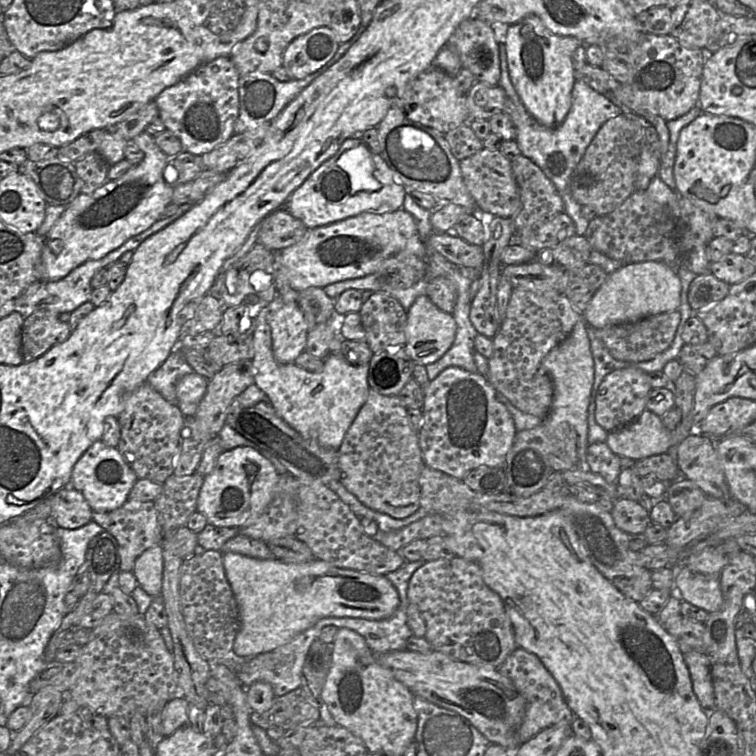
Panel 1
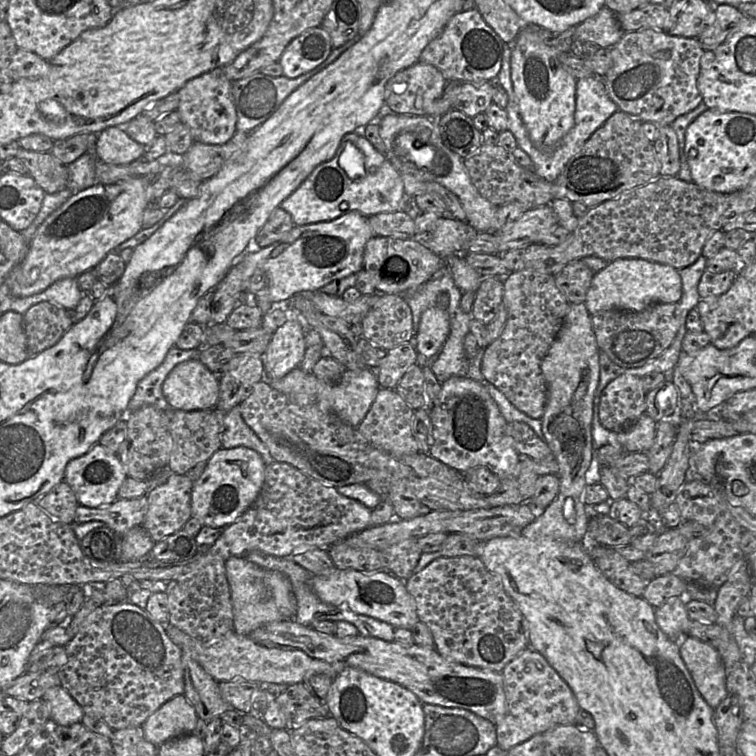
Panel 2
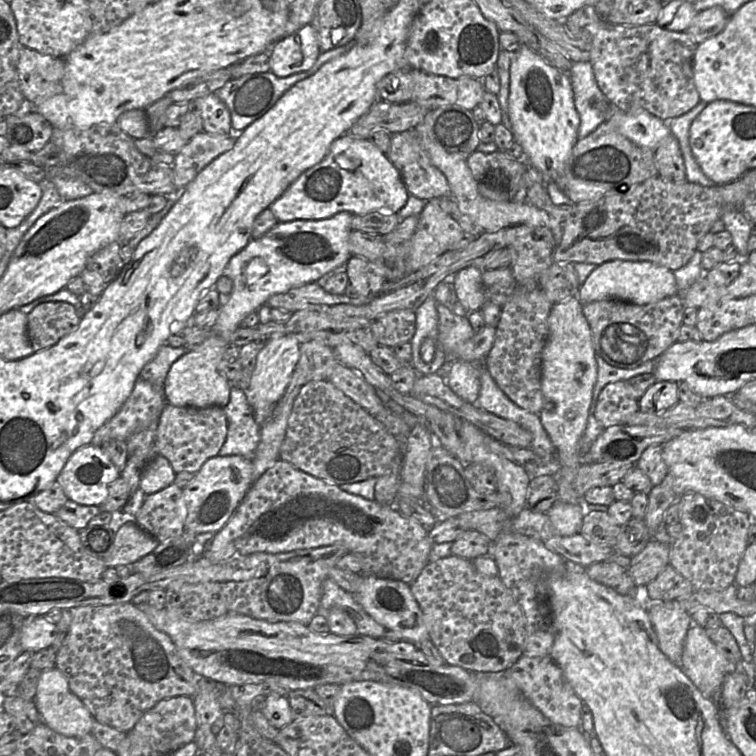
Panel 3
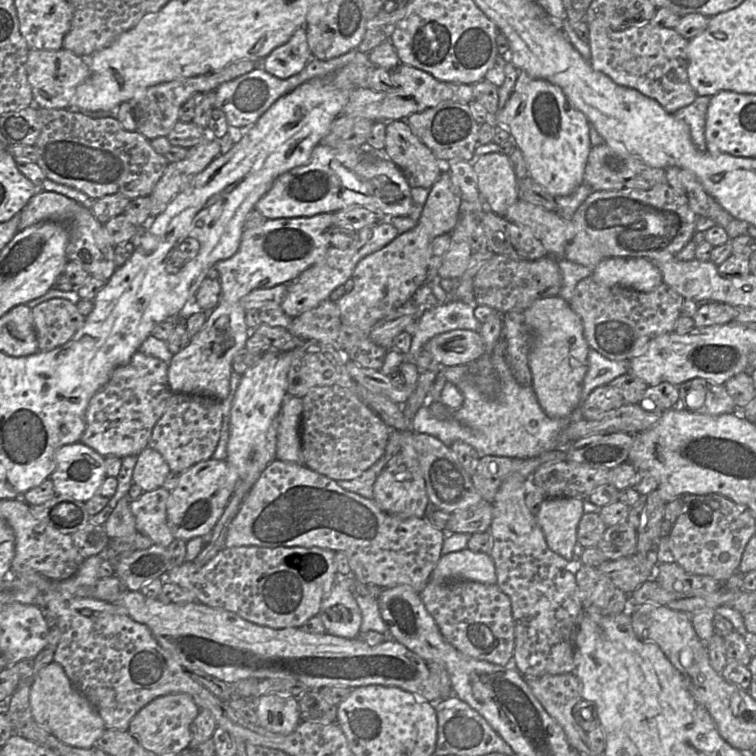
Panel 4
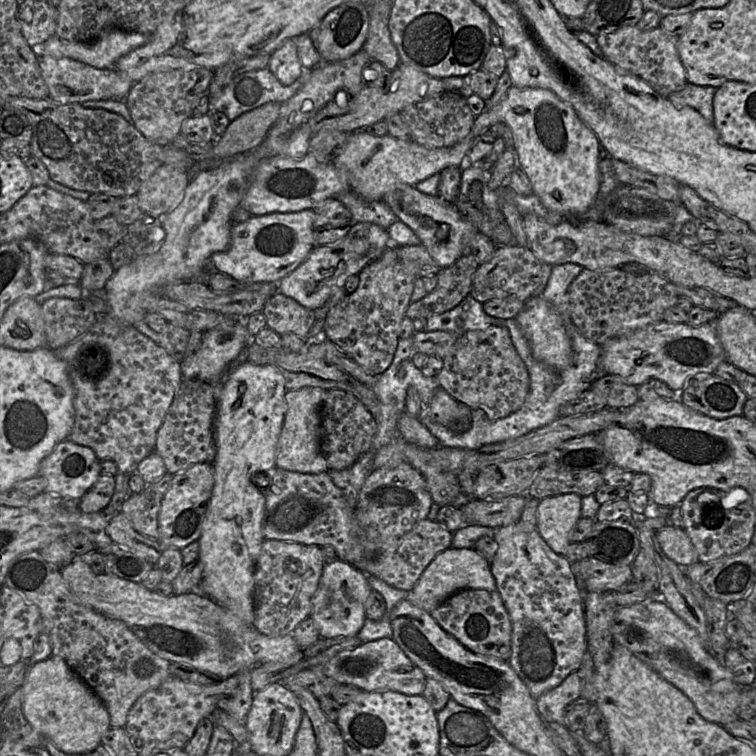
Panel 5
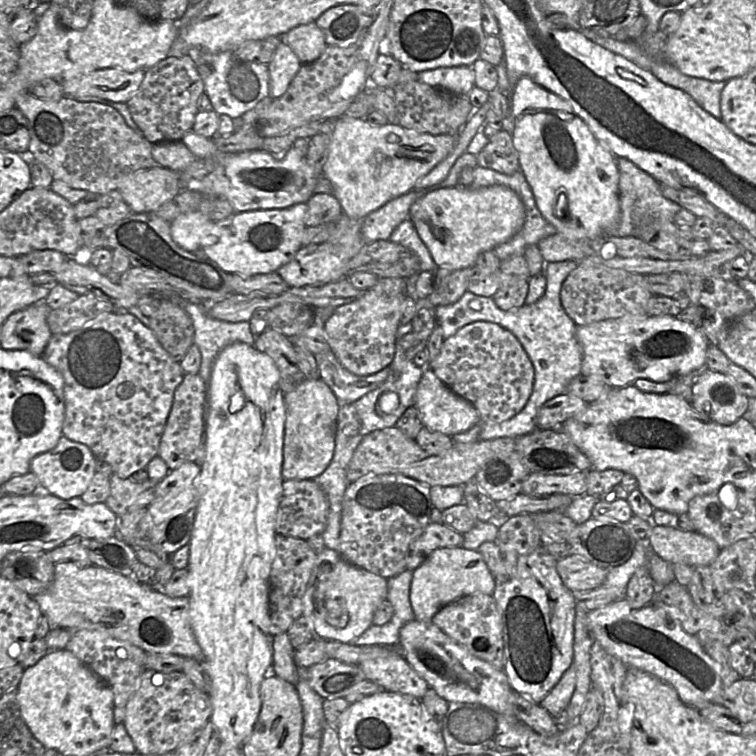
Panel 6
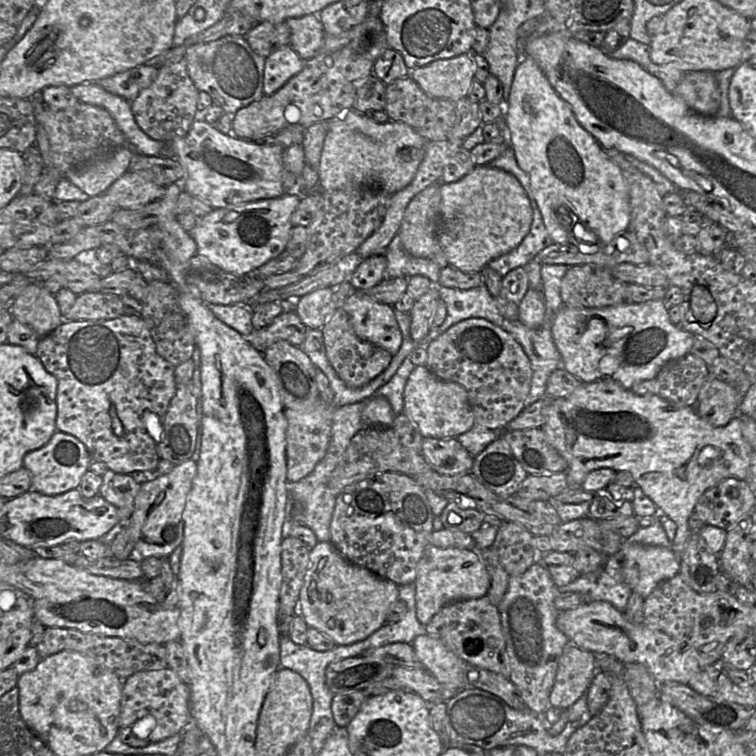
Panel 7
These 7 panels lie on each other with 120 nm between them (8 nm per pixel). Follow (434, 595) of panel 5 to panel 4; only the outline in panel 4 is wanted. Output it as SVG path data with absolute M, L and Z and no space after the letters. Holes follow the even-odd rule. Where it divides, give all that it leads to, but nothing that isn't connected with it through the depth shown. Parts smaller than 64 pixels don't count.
M468 548L441 555L430 580L470 580L483 584L496 584L494 562L487 553Z

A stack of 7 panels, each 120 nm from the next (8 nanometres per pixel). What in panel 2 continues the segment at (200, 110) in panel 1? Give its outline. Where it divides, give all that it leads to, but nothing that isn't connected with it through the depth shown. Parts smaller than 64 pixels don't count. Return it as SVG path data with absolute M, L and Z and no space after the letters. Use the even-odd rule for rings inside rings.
M215 68L182 86L178 91L180 122L190 128L195 142L220 145L229 141L236 132L237 114L233 102L232 82L222 68Z

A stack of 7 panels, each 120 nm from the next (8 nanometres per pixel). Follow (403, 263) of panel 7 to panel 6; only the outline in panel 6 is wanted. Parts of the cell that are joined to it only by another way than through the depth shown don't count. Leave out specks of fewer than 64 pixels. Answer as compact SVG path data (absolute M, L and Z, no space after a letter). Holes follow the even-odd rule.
M407 218L400 223L392 232L389 240L402 245L415 253L420 260L420 271L435 273L437 265L434 262L429 249L420 238L411 219Z

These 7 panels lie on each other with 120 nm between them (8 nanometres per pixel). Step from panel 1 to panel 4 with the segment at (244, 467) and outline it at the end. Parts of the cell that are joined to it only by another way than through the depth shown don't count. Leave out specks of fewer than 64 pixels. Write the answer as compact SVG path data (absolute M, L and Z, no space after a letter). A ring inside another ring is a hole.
M208 459L200 461L179 474L178 485L170 492L166 503L167 523L174 539L189 541L195 537L208 537L233 495L239 482L238 473L226 460Z

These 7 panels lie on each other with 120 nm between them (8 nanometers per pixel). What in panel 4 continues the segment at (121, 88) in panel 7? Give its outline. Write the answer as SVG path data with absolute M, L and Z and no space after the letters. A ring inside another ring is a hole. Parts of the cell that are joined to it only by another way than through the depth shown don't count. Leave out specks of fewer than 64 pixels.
M29 49L26 73L32 89L33 105L40 108L63 109L70 106L77 87L89 77L90 70L82 57L70 50Z

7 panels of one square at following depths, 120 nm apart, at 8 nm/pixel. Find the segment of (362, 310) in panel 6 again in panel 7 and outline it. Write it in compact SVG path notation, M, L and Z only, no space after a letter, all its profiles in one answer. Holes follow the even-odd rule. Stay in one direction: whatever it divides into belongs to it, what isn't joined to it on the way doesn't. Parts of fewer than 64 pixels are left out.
M340 307L328 318L322 327L328 360L338 376L352 388L360 388L380 375L393 357L387 350L360 339L354 332L347 313Z

